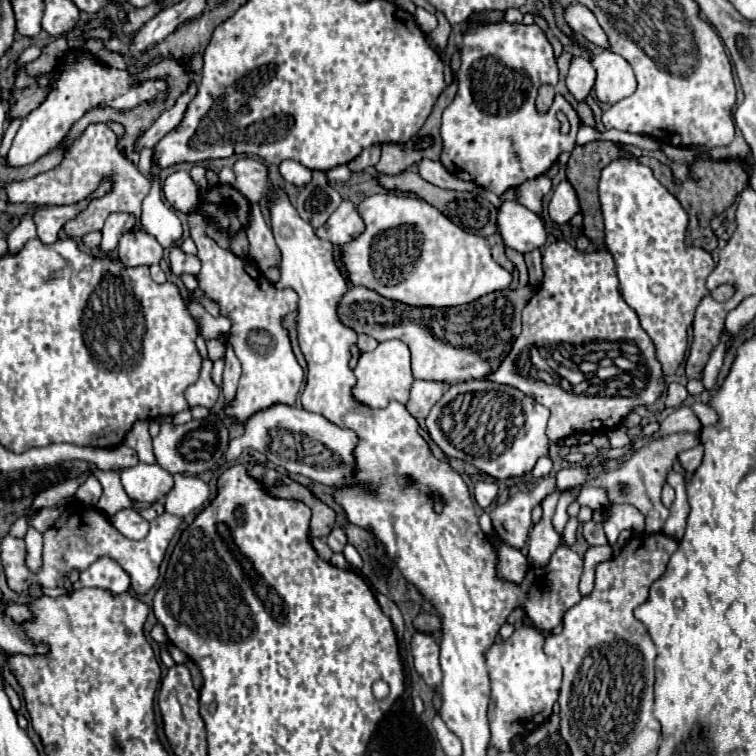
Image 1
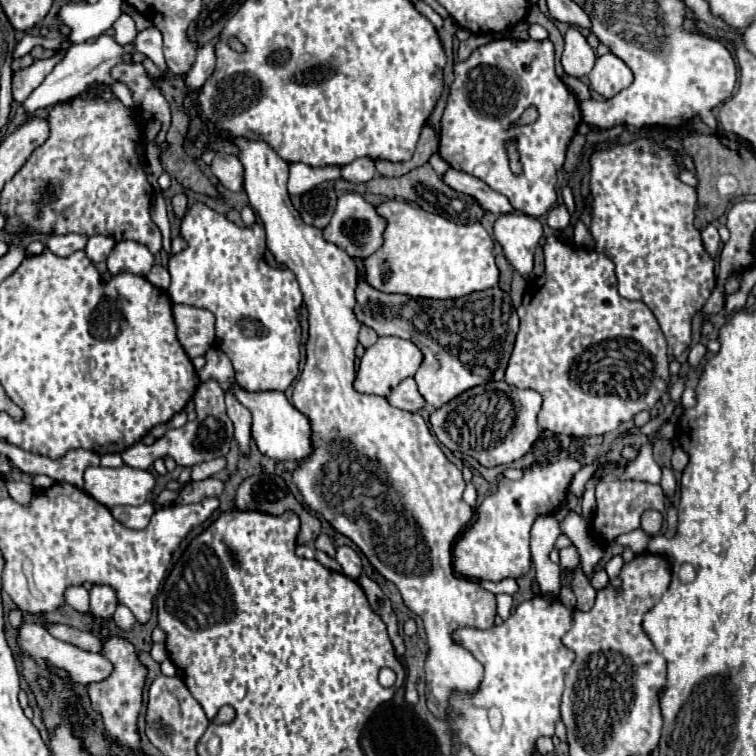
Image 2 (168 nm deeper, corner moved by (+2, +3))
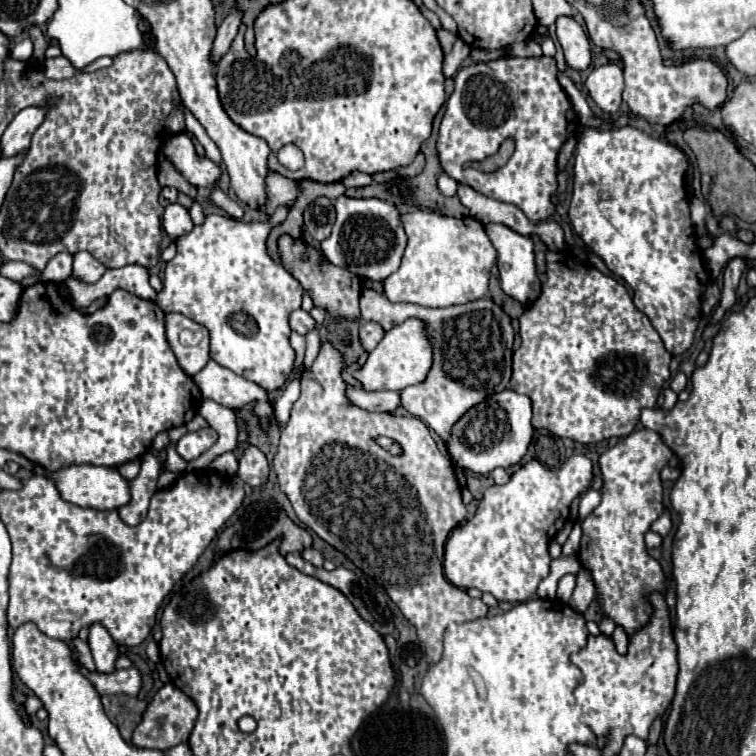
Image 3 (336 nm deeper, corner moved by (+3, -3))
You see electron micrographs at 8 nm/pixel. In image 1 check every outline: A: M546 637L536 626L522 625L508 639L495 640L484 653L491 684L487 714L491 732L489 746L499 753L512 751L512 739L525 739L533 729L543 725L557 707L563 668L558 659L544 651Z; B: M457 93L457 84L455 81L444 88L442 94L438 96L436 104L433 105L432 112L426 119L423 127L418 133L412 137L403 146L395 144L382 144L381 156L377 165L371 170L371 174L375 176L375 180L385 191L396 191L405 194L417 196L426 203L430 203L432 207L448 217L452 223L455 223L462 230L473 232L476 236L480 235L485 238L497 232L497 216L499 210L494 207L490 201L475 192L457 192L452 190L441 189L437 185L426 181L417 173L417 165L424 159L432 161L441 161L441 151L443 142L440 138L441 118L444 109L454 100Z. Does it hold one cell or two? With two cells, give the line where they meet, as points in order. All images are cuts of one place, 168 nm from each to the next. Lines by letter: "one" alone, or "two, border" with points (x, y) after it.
A: one
B: two, border (374, 169), (390, 175), (397, 174), (410, 167), (415, 169)

